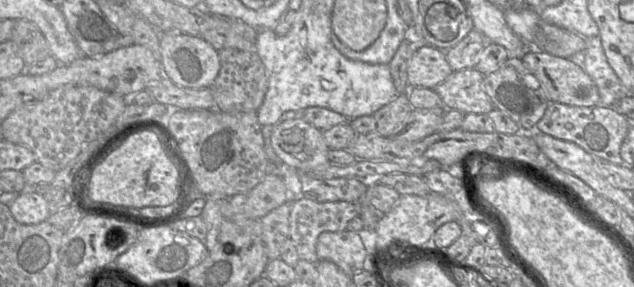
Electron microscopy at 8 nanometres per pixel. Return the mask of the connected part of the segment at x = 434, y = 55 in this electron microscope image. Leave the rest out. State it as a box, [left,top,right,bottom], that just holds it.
[407,44,453,89]

